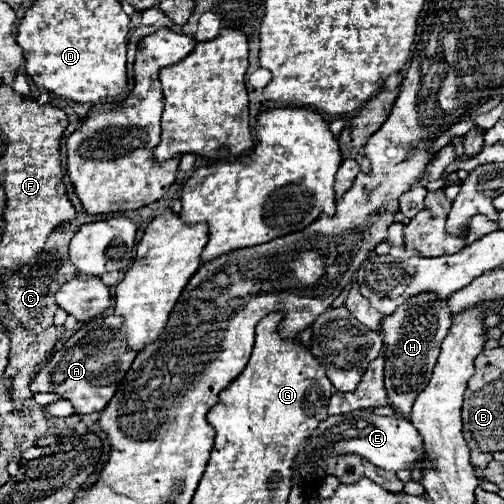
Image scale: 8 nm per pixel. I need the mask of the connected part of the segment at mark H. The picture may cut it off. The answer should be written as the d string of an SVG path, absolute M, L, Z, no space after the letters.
M431 294L415 296L415 300L407 300L407 304L401 304L391 316L383 318L381 334L385 340L385 388L389 404L403 418L411 414L415 396L423 392L427 380L431 378L435 360L439 356L439 344L447 336L451 320L453 316L447 312L447 298L439 300Z

